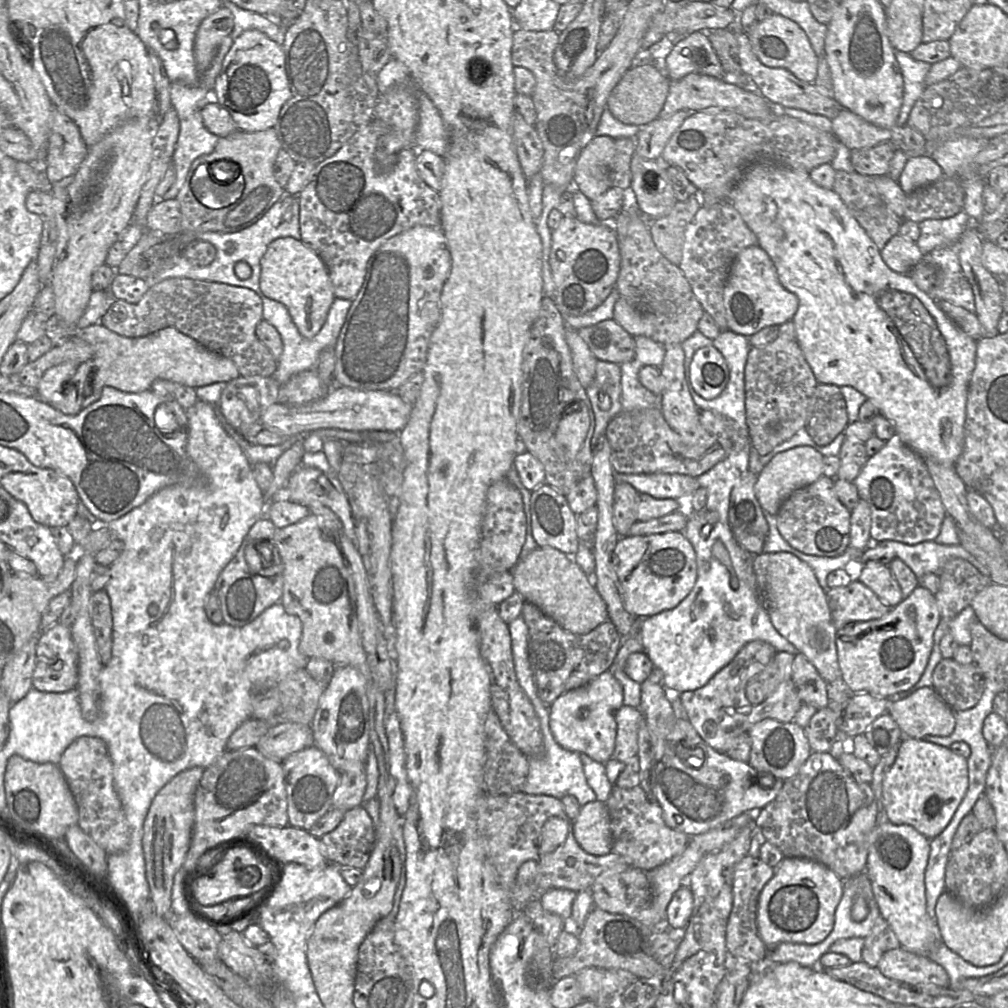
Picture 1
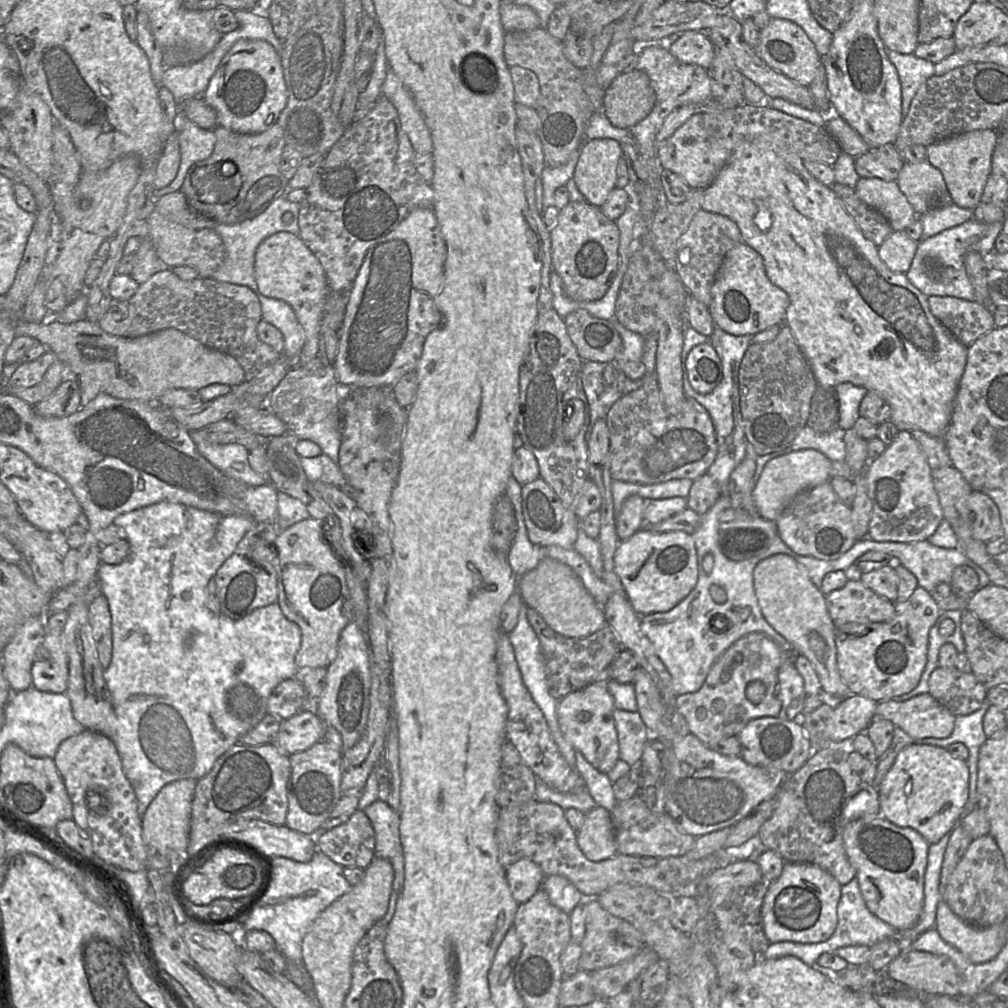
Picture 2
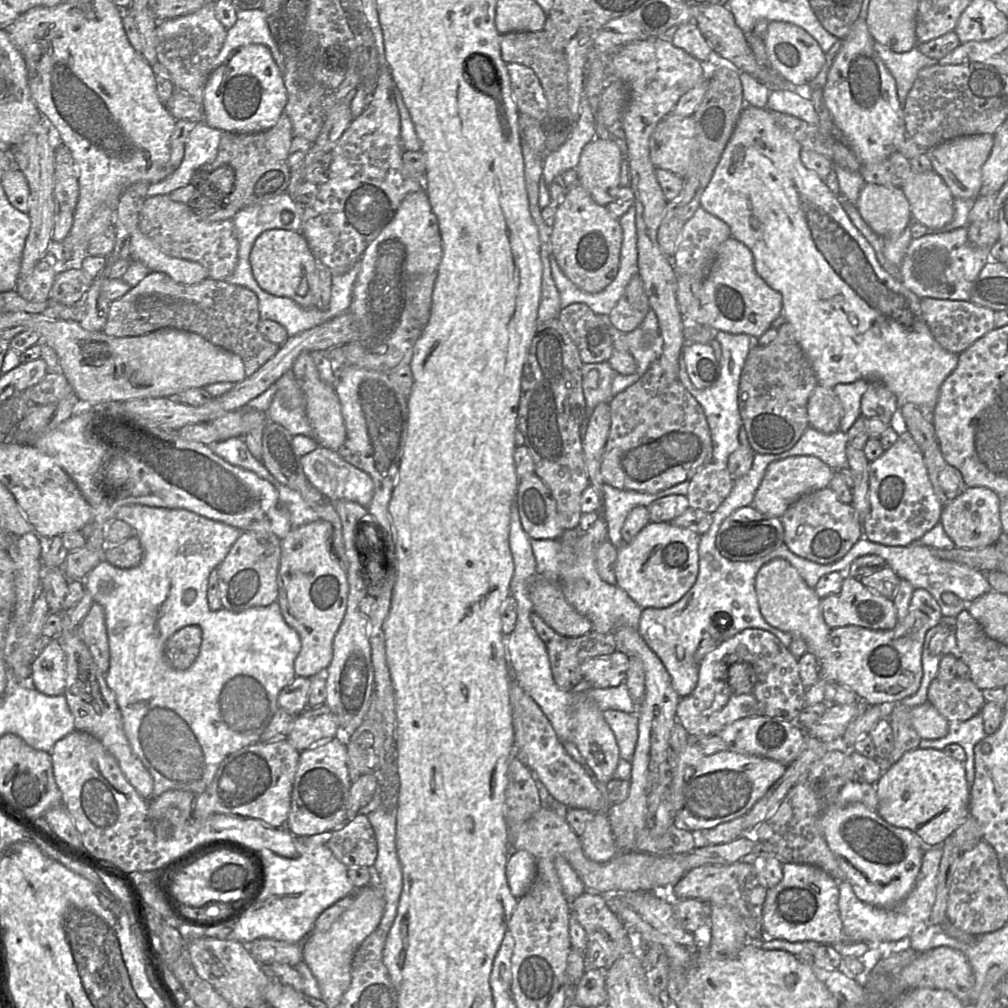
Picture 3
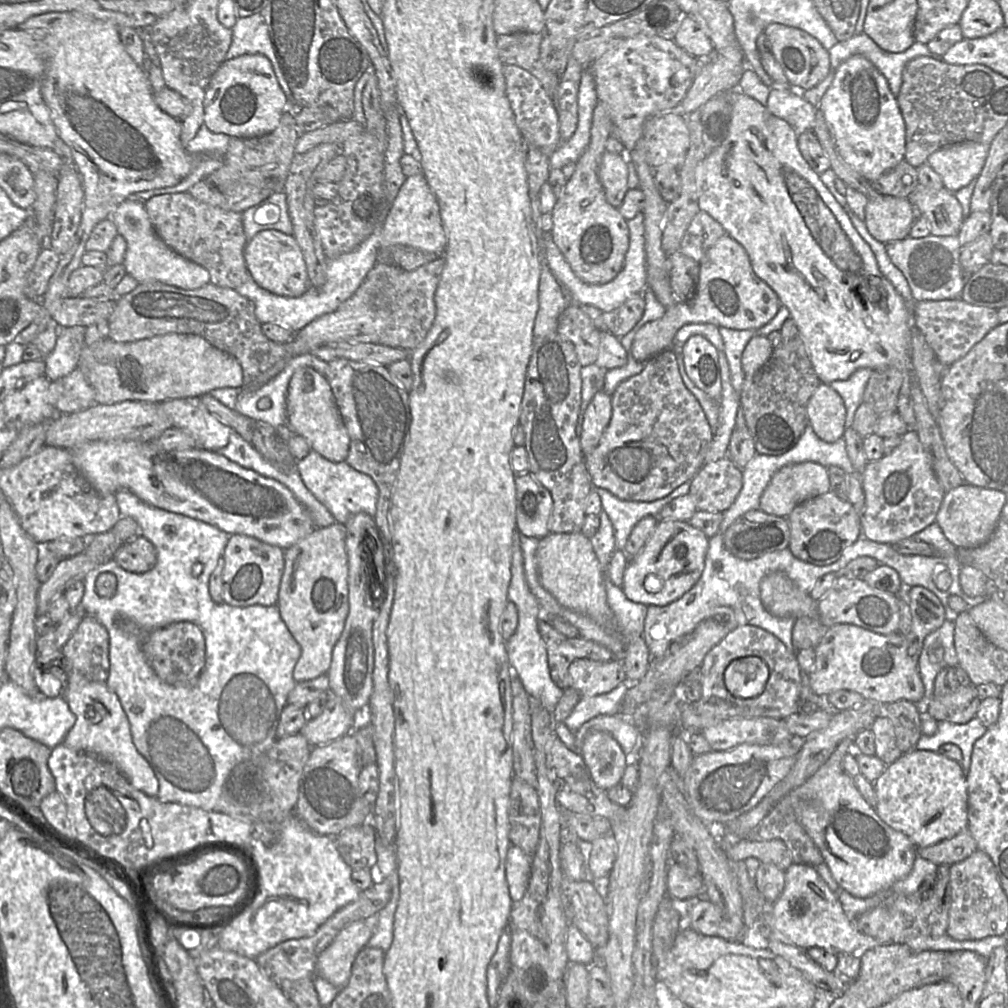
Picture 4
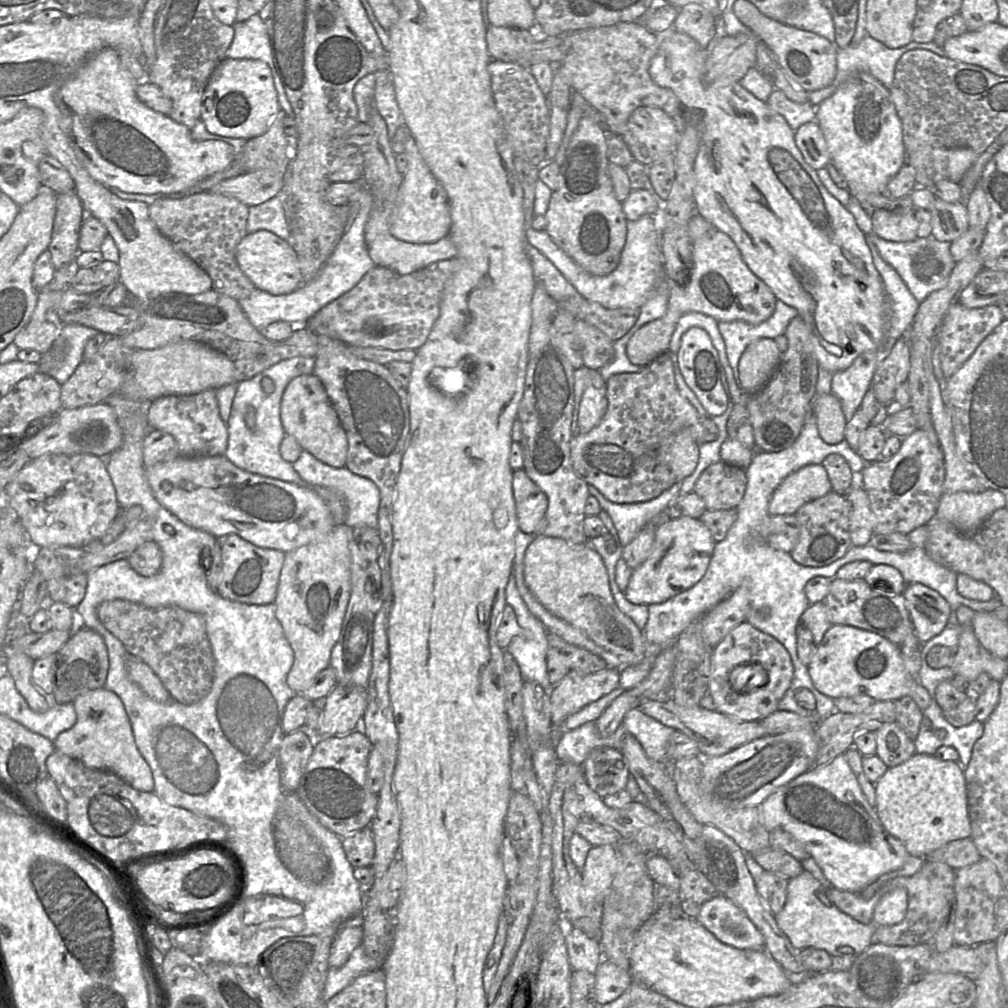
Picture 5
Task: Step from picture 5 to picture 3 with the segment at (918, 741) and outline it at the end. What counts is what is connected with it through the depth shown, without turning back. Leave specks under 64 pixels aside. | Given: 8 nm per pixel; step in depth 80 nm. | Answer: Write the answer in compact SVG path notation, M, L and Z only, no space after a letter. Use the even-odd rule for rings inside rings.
M979 712L972 718L963 722L960 721L948 721L948 722L949 722L949 730L946 736L939 739L921 739L918 747L922 749L933 748L937 750L943 750L949 744L959 744L960 746L962 746L966 753L964 766L966 773L966 781L970 792L970 787L973 784L975 778L974 747L979 741L981 741L982 739L985 738L985 736L987 736L987 734L984 731L983 718L981 713Z

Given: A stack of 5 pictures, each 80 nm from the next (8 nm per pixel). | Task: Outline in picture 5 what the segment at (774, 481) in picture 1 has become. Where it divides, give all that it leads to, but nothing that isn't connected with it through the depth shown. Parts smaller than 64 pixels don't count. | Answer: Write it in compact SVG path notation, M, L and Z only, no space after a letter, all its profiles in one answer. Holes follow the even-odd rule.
M808 464L790 473L773 492L768 504L772 515L792 515L805 503L826 495L832 485L822 464Z

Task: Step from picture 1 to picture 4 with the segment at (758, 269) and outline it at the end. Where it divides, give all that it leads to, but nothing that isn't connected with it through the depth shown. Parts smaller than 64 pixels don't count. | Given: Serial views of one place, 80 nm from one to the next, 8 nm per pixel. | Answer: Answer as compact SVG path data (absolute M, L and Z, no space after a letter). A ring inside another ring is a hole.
M728 234L722 236L707 250L699 266L699 279L693 297L686 301L676 301L666 309L661 318L646 323L636 332L631 346L634 359L647 362L660 352L671 349L677 331L685 324L711 323L718 327L737 330L758 329L773 319L782 305L776 292L753 271L745 248Z

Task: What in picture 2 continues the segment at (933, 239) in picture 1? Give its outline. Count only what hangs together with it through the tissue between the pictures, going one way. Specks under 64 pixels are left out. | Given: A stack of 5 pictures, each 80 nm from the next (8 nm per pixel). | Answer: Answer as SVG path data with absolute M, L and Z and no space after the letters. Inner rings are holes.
M955 203L937 207L918 217L923 225L921 240L928 239L945 230L959 226L974 217L974 210L961 208Z

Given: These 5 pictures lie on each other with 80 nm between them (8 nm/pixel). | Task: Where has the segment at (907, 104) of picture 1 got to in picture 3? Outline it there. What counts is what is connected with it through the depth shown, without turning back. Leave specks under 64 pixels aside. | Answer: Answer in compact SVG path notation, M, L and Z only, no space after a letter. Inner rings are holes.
M874 41L873 47L895 79L898 100L903 110L907 95L918 72L925 67L938 64L938 60L925 56L917 46L904 53L896 53L876 41Z

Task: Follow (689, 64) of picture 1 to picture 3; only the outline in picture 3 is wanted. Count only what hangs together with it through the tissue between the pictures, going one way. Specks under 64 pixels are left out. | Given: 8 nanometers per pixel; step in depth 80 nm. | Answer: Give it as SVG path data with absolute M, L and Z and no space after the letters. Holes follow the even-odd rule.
M694 22L679 25L672 43L675 47L686 51L705 64L706 67L713 67L713 65L718 64L717 60L715 60L715 55L717 54Z

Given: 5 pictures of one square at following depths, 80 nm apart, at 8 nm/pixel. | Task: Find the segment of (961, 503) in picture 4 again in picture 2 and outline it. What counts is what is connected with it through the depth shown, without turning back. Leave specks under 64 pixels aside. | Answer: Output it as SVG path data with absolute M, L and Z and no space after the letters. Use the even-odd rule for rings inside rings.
M972 490L968 507L974 514L972 537L975 540L987 543L1003 536L998 507L988 495Z

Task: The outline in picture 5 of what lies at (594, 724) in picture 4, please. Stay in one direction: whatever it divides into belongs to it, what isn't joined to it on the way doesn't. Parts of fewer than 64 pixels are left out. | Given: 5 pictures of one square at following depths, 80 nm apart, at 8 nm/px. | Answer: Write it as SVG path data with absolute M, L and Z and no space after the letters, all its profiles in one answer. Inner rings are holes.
M595 721L587 722L571 731L564 731L557 744L557 757L582 765L588 754L595 748L612 747L620 750L628 733L620 725L610 736L602 737Z

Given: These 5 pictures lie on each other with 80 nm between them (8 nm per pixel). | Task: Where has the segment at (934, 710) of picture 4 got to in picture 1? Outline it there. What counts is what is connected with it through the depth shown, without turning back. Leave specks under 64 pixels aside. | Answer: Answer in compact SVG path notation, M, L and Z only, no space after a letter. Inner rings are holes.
M953 658L937 664L932 680L932 688L955 713L975 707L985 690L980 668L975 663L960 664Z

